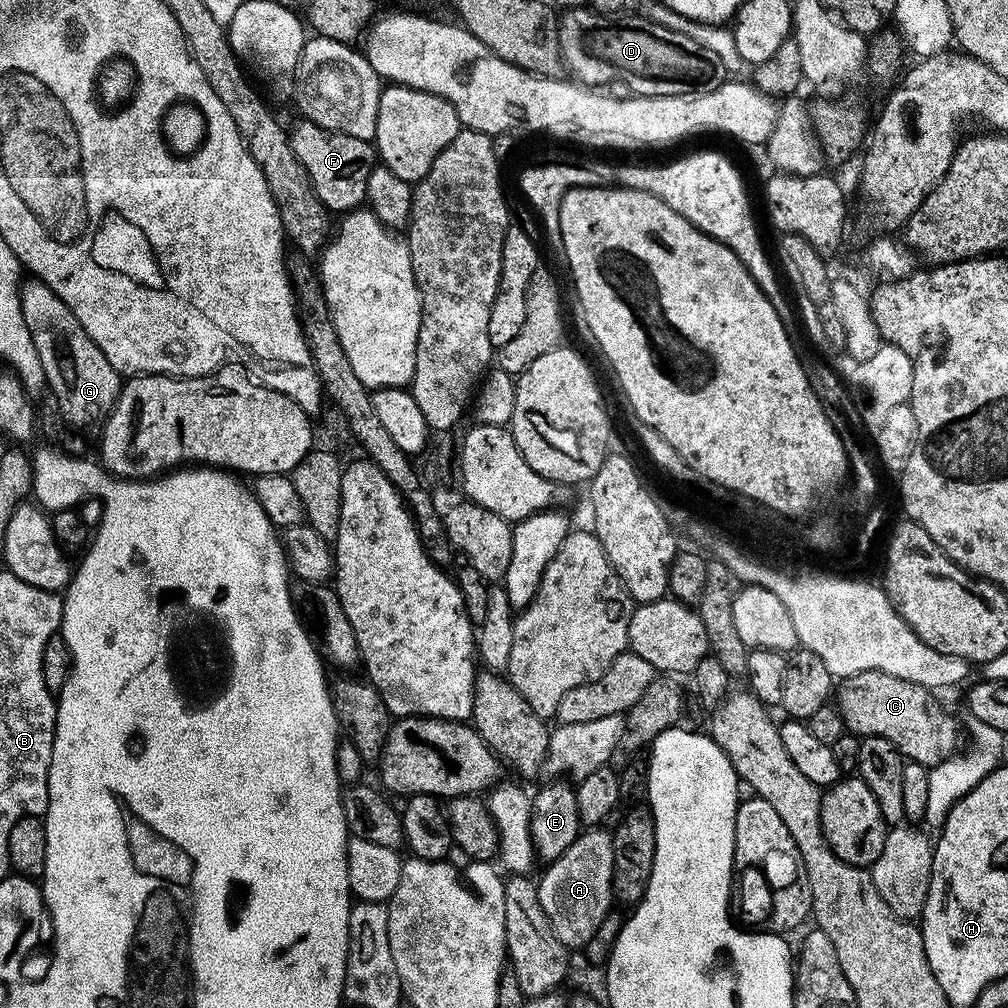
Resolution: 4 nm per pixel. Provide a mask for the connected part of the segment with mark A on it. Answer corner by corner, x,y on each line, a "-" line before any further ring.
596,826
591,830
581,831
579,838
558,858
553,864
547,865
541,874
540,880
536,884
536,893
538,902
554,930
554,934
564,943
569,950
583,949
585,944
594,938
598,926
610,915
611,904
614,904
614,893
612,879
615,870
615,848
612,841
613,833
605,830
603,827

